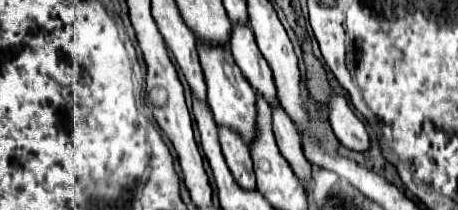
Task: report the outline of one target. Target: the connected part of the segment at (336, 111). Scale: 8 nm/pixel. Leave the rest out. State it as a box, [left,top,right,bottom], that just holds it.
[325,93,369,151]

